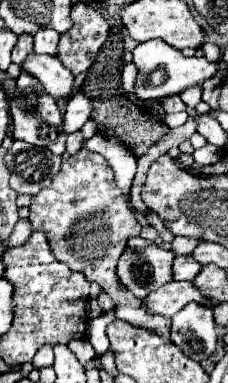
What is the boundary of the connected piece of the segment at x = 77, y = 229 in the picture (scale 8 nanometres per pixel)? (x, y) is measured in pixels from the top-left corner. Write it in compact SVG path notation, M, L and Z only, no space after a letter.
M79 150L75 156L63 160L61 170L51 180L51 188L35 194L29 210L31 228L45 232L53 256L71 270L85 274L89 282L97 282L111 300L117 302L115 318L127 320L133 326L155 330L170 340L170 318L147 314L141 308L141 302L123 284L119 284L119 276L115 272L119 254L123 252L129 236L139 236L141 224L117 188L113 172L103 156L91 150Z

